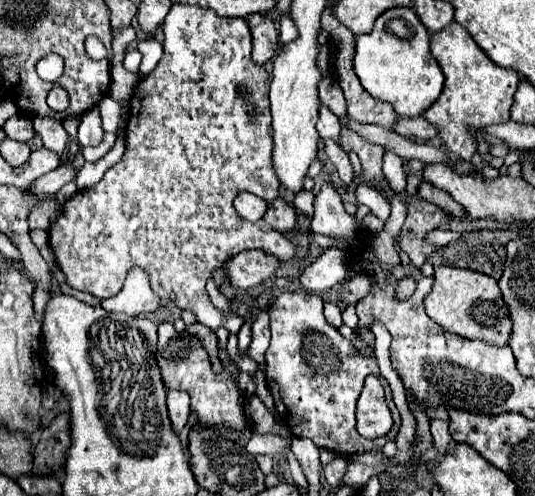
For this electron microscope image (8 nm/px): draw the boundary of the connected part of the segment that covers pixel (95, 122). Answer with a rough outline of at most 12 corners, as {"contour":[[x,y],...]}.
{"contour":[[99,107],[85,111],[78,129],[79,145],[103,141]]}

